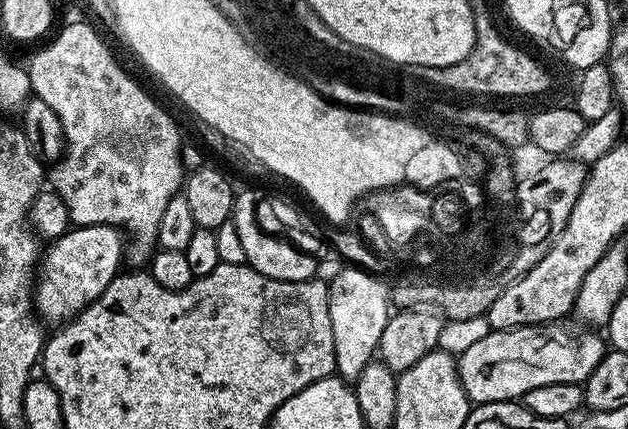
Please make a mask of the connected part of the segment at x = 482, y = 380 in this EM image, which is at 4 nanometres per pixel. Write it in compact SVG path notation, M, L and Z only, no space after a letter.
M569 321L540 323L530 327L516 327L510 331L490 330L489 335L480 338L475 345L468 346L467 351L456 356L457 376L467 393L470 404L508 403L520 400L531 389L539 385L563 385L564 383L584 384L595 373L595 365L605 356L607 343L601 339L596 330L585 325L572 327Z

